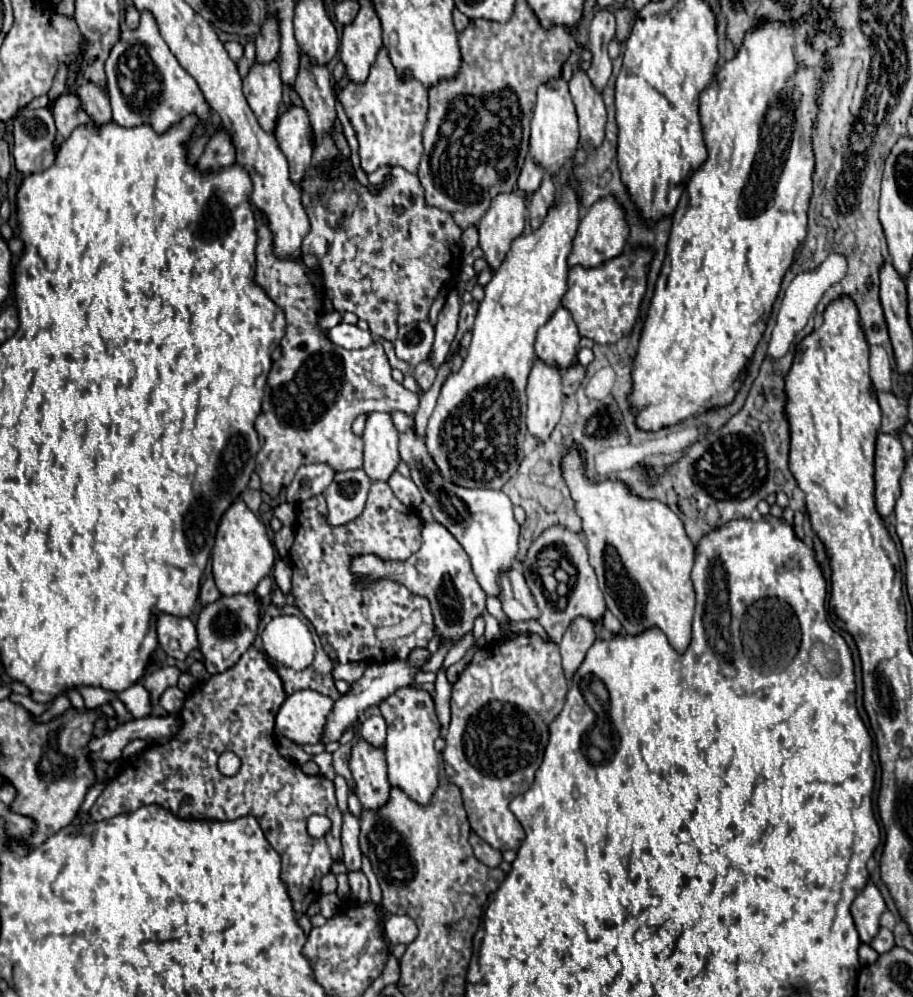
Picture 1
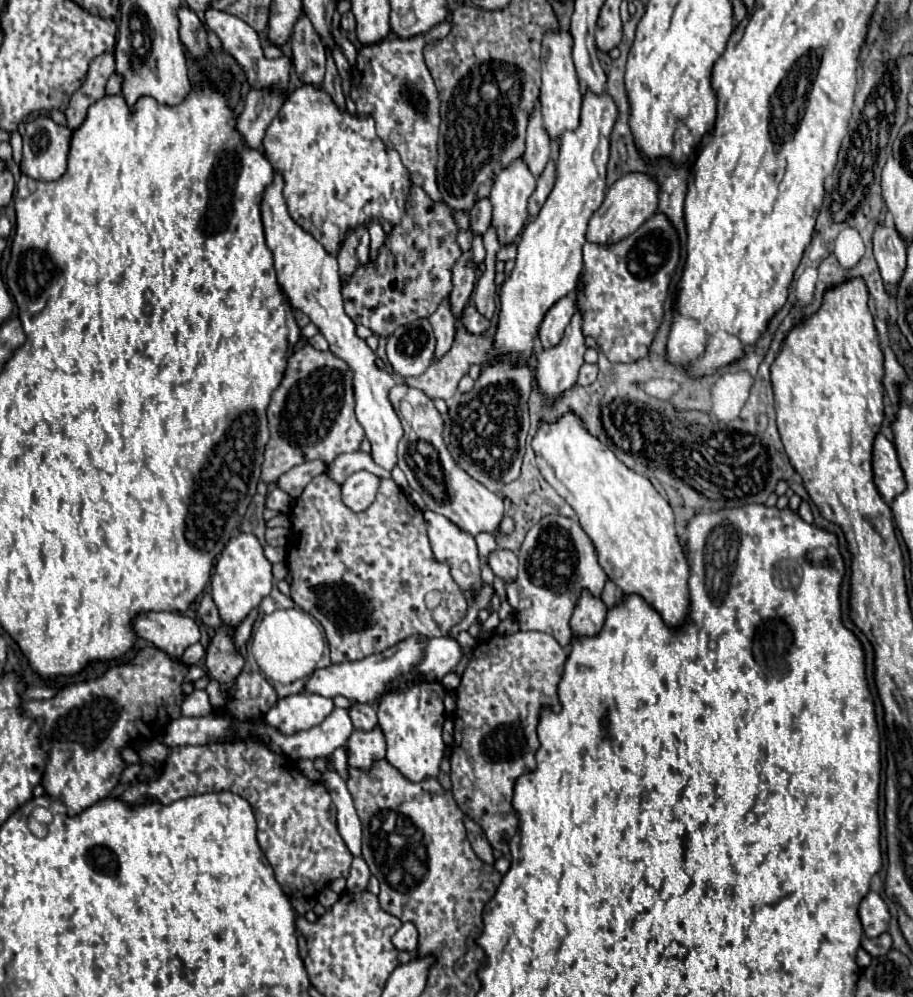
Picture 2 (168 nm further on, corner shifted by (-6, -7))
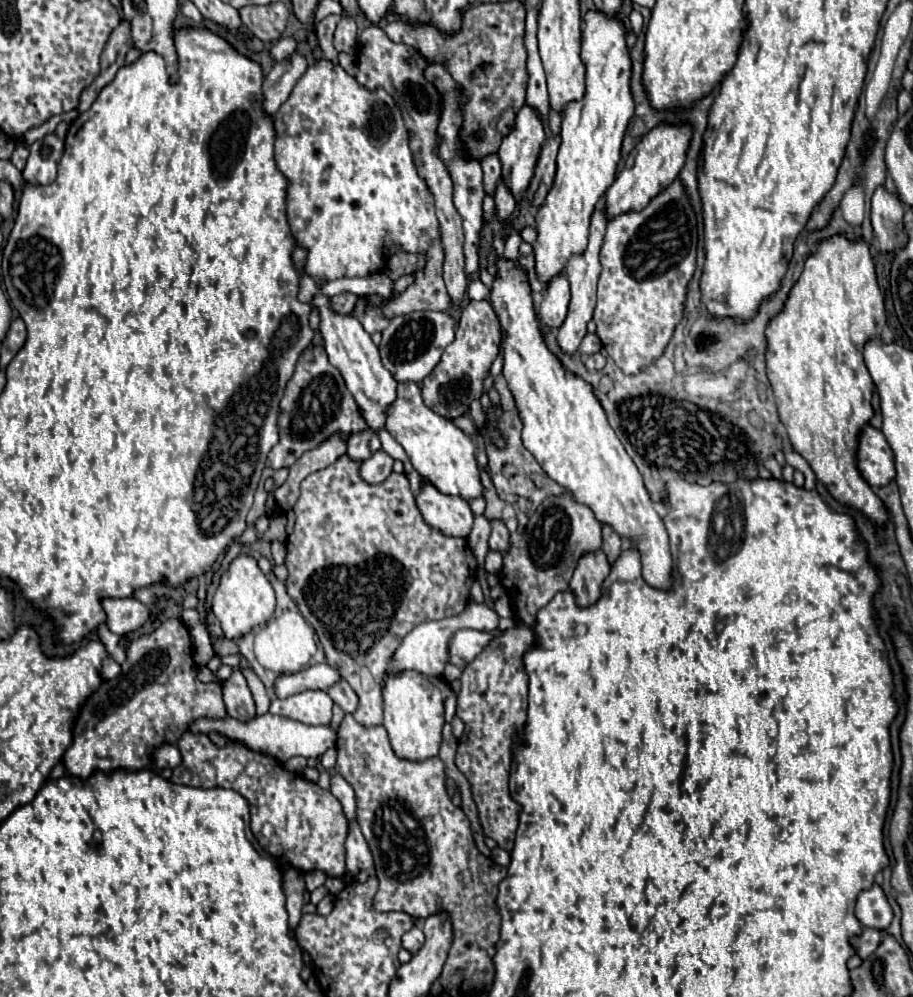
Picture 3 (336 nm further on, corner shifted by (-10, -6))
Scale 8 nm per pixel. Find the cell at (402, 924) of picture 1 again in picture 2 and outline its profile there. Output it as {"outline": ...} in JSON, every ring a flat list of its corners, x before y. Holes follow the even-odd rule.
{"outline":[[403,923,403,927,393,935,393,945,399,951,415,951,417,949,417,929,413,923]]}

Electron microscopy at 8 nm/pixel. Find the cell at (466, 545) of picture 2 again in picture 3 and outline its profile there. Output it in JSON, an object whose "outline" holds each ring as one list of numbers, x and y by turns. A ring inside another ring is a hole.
{"outline":[[423,484,417,496,417,506,423,520,433,530,439,530,449,538,469,538,475,520,469,502,461,500,459,496,445,496,431,484]]}

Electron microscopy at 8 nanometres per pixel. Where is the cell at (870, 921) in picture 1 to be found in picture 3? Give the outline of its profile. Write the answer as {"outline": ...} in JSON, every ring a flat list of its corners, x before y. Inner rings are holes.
{"outline":[[873,884,873,888,861,892,861,896,857,898,855,916,867,928,875,928,875,930,889,928,889,924,893,920,893,910,891,910,881,886]]}

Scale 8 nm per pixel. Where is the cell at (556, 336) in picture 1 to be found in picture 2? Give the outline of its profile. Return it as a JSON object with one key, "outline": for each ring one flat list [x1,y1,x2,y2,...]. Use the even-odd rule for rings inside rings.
{"outline":[[569,295,561,297,561,299,545,313,545,319,543,319,541,325,539,325,539,339,541,339,541,345,543,345,545,349,549,349,549,347,553,347,553,345,557,345,557,343,561,341,563,331,565,331,565,327,569,325,573,313,575,313,575,301,573,301]]}

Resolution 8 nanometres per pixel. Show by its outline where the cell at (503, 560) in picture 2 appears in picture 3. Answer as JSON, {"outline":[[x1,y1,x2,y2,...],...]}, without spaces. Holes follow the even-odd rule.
{"outline":[[493,520,491,526,493,526,493,532,491,532,491,538,489,538,489,548,507,554,509,548,511,548,511,540,509,540,507,526,501,520]]}

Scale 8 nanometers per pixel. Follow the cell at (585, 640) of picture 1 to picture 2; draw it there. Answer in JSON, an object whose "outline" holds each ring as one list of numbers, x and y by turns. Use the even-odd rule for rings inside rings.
{"outline":[[581,593,573,617,571,617,571,629,575,635,597,635,603,627,607,607,601,601,601,597,593,597,593,593]]}

